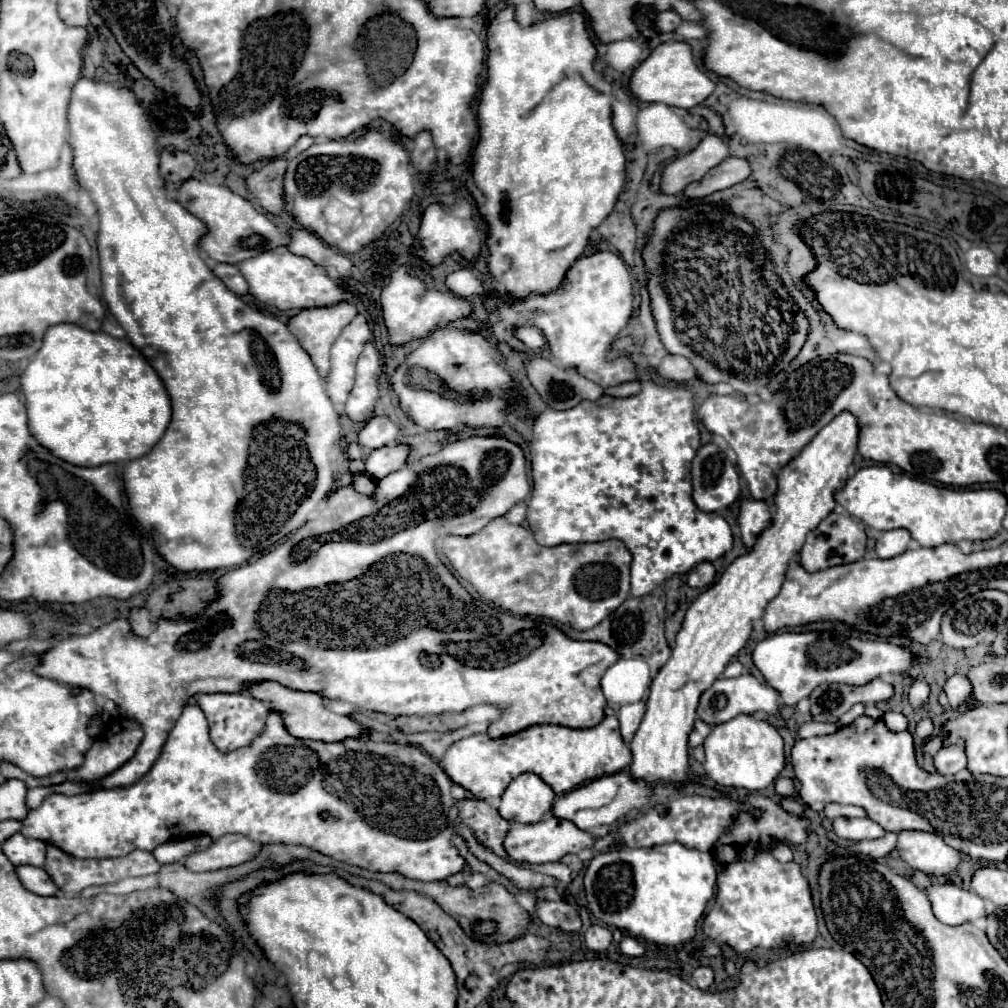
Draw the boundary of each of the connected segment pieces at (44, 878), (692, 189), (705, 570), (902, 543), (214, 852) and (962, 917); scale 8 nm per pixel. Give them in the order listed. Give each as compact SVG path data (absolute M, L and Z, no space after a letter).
M19 866L17 868L17 876L21 878L23 886L37 894L37 896L55 896L59 890L53 884L51 876L43 870L43 868L35 868L35 866Z
M727 158L725 162L721 162L721 166L715 166L713 170L709 170L703 182L693 182L683 192L687 198L701 198L717 190L725 190L733 184L739 184L749 176L751 176L751 166L745 158Z
M703 562L703 564L695 566L695 568L689 572L687 584L689 584L691 588L699 588L699 590L703 590L703 588L711 586L713 580L715 580L715 568L713 568L709 562Z
M903 528L901 530L889 530L889 532L881 534L875 550L877 550L879 558L893 558L893 556L903 554L909 548L909 542L911 542L909 530L903 530Z
M227 834L213 842L207 850L191 854L187 858L187 868L193 872L211 872L229 866L237 866L253 860L261 850L261 844L249 840L243 834Z
M951 882L931 886L927 890L927 896L931 900L935 918L949 926L961 926L965 922L973 922L987 914L983 898Z

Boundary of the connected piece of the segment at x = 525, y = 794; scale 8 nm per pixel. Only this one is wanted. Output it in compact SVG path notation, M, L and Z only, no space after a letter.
M533 772L519 774L501 796L501 816L509 818L509 822L535 824L541 822L545 814L551 812L555 802L553 788L543 782L541 776Z

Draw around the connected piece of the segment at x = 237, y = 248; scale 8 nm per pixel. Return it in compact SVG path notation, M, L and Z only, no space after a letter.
M187 180L177 190L177 200L193 216L201 218L201 222L205 222L205 226L209 228L209 232L201 240L201 248L217 262L239 264L247 258L259 256L261 252L267 252L267 250L289 244L289 236L285 236L277 228L275 222L271 222L265 214L257 212L251 206L251 202L247 202L245 198L233 194L225 186L207 184L207 182L201 182L201 180Z

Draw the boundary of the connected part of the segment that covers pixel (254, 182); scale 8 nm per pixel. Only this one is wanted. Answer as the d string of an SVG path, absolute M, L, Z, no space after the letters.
M273 158L265 166L261 166L259 170L245 176L249 192L271 214L281 214L285 210L283 186L281 186L285 166L287 166L285 158Z

